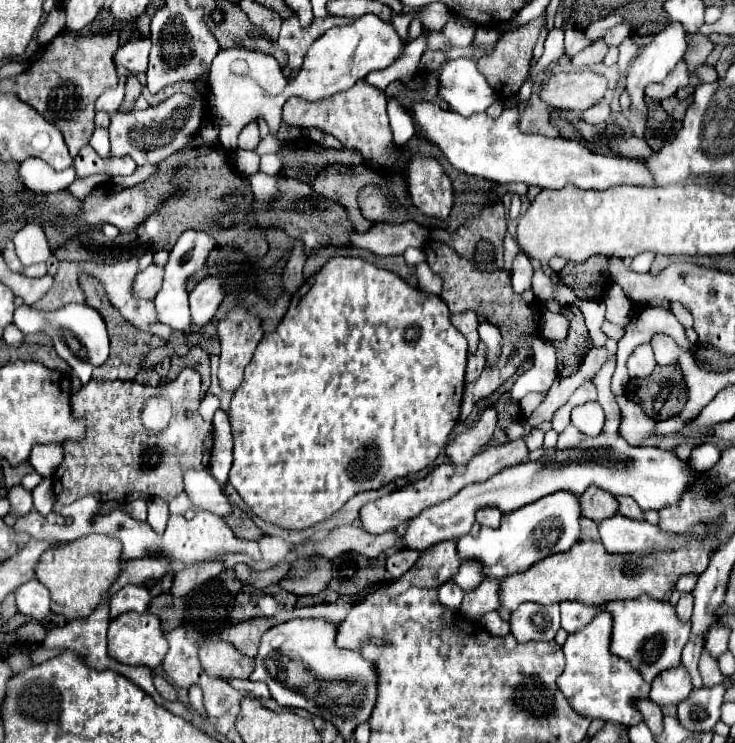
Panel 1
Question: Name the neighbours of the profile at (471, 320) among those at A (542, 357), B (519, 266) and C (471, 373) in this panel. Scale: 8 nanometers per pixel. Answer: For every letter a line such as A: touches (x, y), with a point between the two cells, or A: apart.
A: apart
B: apart
C: touches (476, 348)

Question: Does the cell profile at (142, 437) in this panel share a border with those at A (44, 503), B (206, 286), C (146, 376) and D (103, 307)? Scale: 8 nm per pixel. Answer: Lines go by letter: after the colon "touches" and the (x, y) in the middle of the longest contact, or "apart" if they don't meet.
A: touches (53, 491)
B: apart
C: touches (147, 383)
D: touches (115, 380)

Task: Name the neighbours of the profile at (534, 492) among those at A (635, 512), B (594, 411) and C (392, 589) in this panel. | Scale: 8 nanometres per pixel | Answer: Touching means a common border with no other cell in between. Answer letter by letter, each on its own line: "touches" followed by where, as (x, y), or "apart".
A: touches (633, 500)
B: touches (603, 427)
C: touches (437, 543)

